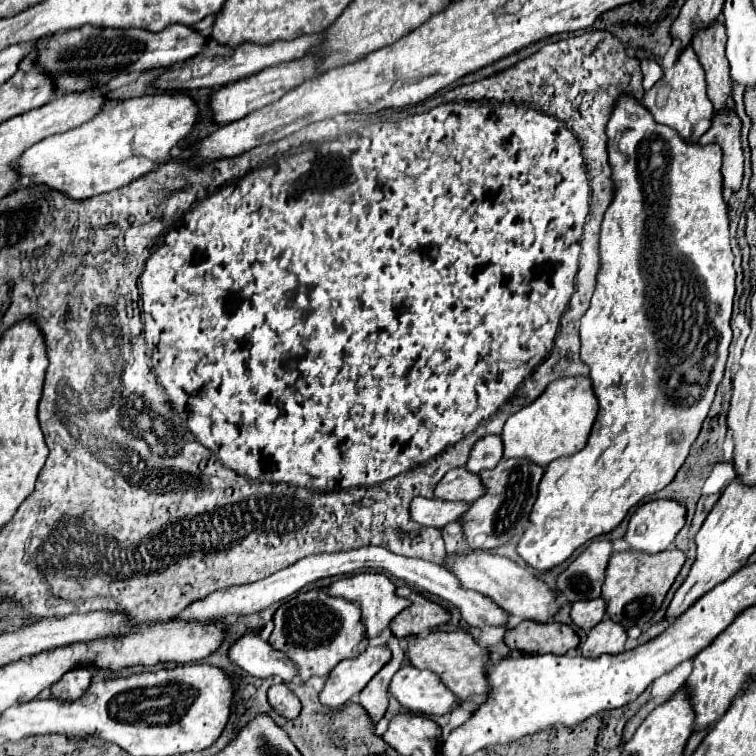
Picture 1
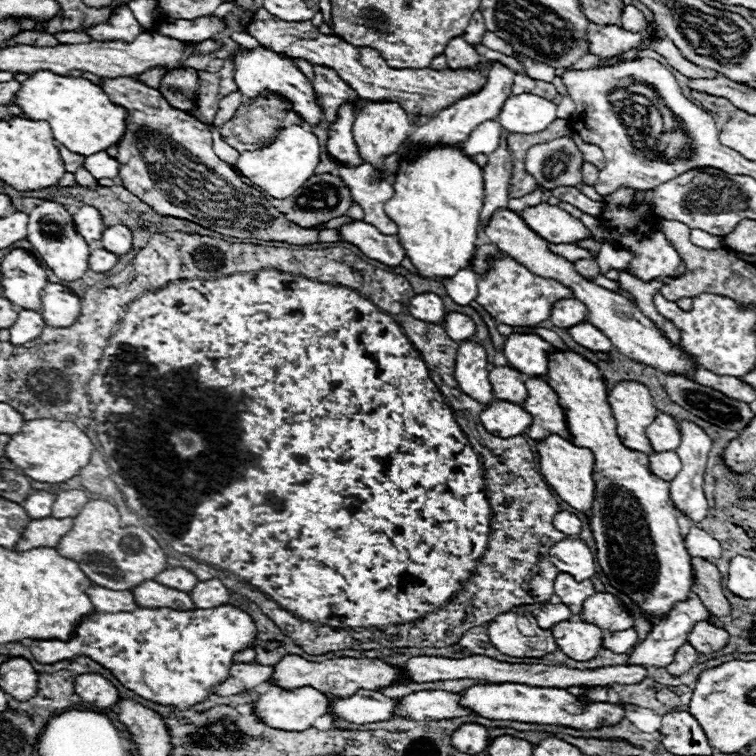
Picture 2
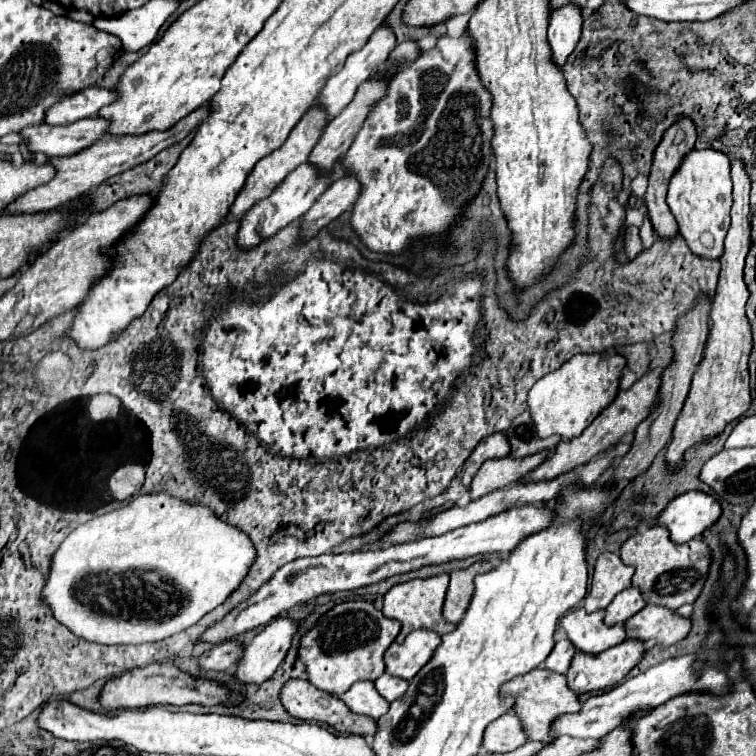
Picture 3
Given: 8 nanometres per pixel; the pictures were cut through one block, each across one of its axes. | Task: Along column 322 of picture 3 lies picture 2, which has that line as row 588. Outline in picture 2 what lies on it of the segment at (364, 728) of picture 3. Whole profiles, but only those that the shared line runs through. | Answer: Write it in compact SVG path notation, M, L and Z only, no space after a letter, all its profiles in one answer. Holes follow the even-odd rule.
M692 558L692 568L694 568L694 586L692 592L704 602L708 612L718 618L730 616L732 608L728 598L724 596L722 590L722 574L718 568L702 558Z

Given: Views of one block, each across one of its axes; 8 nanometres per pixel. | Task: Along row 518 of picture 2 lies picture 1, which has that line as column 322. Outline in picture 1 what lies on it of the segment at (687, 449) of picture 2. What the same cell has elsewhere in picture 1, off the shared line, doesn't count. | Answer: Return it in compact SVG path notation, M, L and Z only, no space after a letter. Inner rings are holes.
M368 646L360 656L340 662L330 674L324 690L320 692L322 704L340 708L346 700L360 694L360 690L380 672L392 658L388 646Z

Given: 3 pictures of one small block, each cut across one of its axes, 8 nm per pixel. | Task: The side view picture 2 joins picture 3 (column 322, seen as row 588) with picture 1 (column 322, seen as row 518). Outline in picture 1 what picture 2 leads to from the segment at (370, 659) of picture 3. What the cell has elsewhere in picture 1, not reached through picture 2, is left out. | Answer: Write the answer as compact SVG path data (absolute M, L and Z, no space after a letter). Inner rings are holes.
M326 590L300 592L296 596L292 596L290 600L286 600L276 610L276 614L274 614L274 630L272 630L270 638L268 638L268 644L274 650L284 652L290 660L296 660L296 666L300 668L300 680L302 682L306 682L312 676L328 676L330 670L338 662L358 656L368 646L368 638L364 636L364 624L360 622L360 604L350 602L346 598L330 596Z

